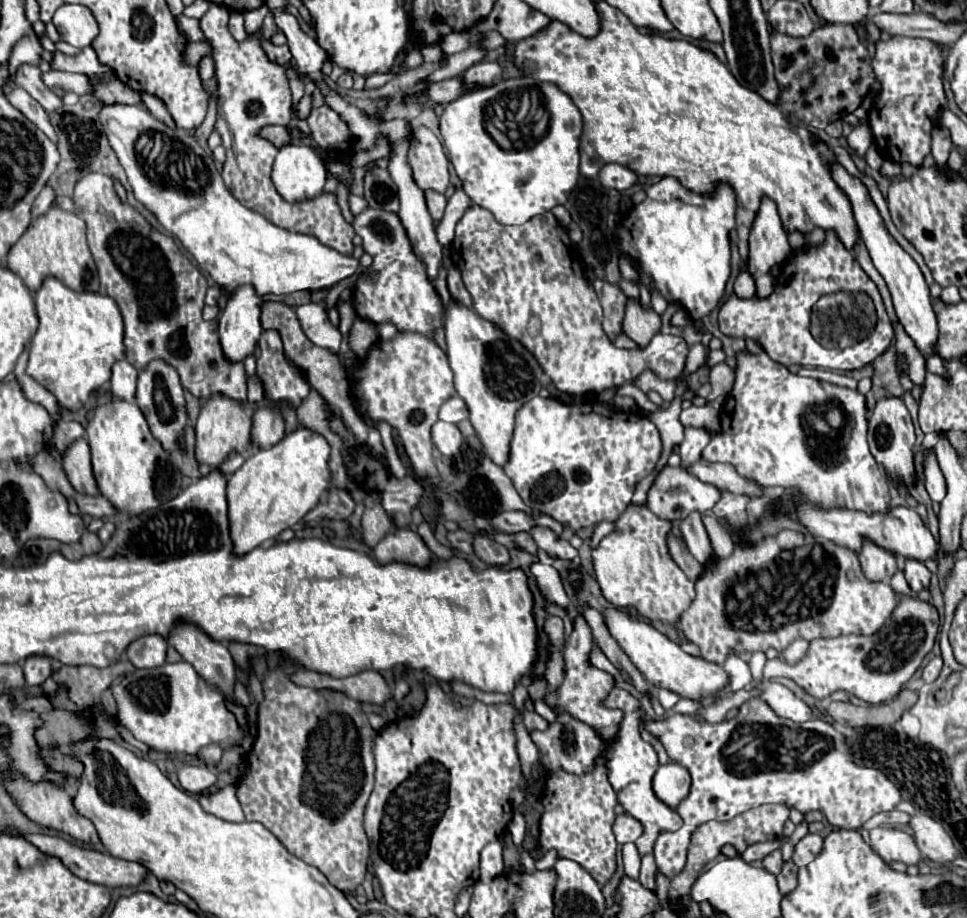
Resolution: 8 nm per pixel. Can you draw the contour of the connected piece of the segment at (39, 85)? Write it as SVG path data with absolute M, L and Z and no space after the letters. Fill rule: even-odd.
M24 65L18 69L18 85L22 89L26 89L48 113L54 113L54 111L60 111L64 107L62 99L58 95L54 95L42 81L42 71L38 67L32 67L32 65Z

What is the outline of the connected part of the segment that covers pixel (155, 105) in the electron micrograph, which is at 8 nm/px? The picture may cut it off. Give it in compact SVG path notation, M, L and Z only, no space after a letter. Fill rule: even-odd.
M141 93L141 99L144 101L144 105L148 107L148 111L150 111L156 119L160 119L162 123L166 123L166 125L174 127L174 121L172 121L170 113L168 113L166 106L158 97L148 93Z

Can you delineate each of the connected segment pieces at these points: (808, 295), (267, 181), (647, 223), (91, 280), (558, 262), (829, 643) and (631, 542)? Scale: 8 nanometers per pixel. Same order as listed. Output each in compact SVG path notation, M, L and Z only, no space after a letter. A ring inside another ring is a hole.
M834 231L826 233L826 241L820 247L804 247L796 251L790 259L784 261L782 273L776 279L776 289L768 299L738 299L732 295L718 313L720 331L728 337L742 337L752 339L762 349L782 365L798 363L802 367L824 367L832 371L854 371L870 365L878 355L884 353L884 349L894 339L892 323L884 311L882 297L878 293L878 287L872 283L872 279L864 273L864 269L858 265L856 257L844 249L844 245L838 241ZM836 291L862 291L866 293L876 307L876 327L870 337L864 341L846 347L846 349L826 349L822 347L812 335L810 335L810 309L814 303L828 293Z
M210 5L206 15L200 19L204 37L214 47L216 79L218 79L218 121L216 131L222 135L226 147L226 163L222 179L230 187L232 195L252 211L258 211L278 227L314 235L324 245L352 255L354 229L344 221L338 205L314 205L314 199L288 203L272 185L270 167L273 166L278 149L268 140L258 137L258 129L264 125L286 125L292 115L292 91L286 75L286 67L272 63L262 49L262 35L254 33L244 43L234 41L228 33L228 9L222 5Z
M664 177L648 189L648 195L638 203L628 217L616 227L618 253L628 255L636 261L638 283L648 291L658 291L668 303L680 303L692 321L708 317L722 301L726 293L726 283L730 279L730 239L728 233L734 229L736 199L728 185L720 185L712 197L696 195L684 189L674 177Z
M50 207L30 223L28 231L10 249L4 267L20 275L30 291L38 291L50 275L74 291L98 291L98 273L86 241L86 223L60 207Z
M472 205L456 225L456 237L452 243L452 259L460 269L466 289L472 295L474 309L480 317L494 321L506 335L522 341L530 353L538 359L544 373L552 383L570 395L584 395L588 391L606 391L616 389L622 383L636 379L644 369L650 369L660 379L676 379L684 369L684 359L688 345L682 337L658 333L646 349L618 349L602 331L602 307L592 289L584 279L582 269L574 267L574 257L570 247L562 241L562 229L552 213L532 217L524 225L506 227L500 225L494 215L478 205ZM530 317L538 319L536 331L530 329Z
M902 595L892 617L878 633L814 639L810 641L808 653L794 665L784 665L780 659L768 661L764 667L764 677L790 677L806 693L822 701L834 691L846 691L870 705L880 705L894 699L922 665L924 657L934 647L938 625L940 617L932 603Z
M630 503L614 521L612 533L608 533L592 551L592 563L602 593L614 607L636 607L640 615L652 621L674 625L694 601L696 589L694 581L686 577L668 551L666 539L670 529L672 521L654 517L646 505Z

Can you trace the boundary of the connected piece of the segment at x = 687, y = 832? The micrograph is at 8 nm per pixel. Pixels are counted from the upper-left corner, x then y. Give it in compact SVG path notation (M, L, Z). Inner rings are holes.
M762 699L746 701L734 719L722 721L718 725L696 721L690 715L678 715L678 713L668 715L664 721L644 719L644 723L646 729L662 741L668 757L684 765L692 775L690 795L676 809L684 825L674 833L662 833L654 845L654 859L658 865L658 873L670 879L678 875L686 865L686 853L692 833L698 829L698 825L708 823L712 819L730 821L732 817L748 809L760 807L764 803L782 803L798 809L800 813L820 811L826 817L826 821L836 829L860 829L870 817L874 817L876 813L892 811L902 801L900 789L880 769L862 767L854 763L854 753L846 737L834 725L822 719L812 719L802 725L786 721L778 717L770 709L770 705Z

